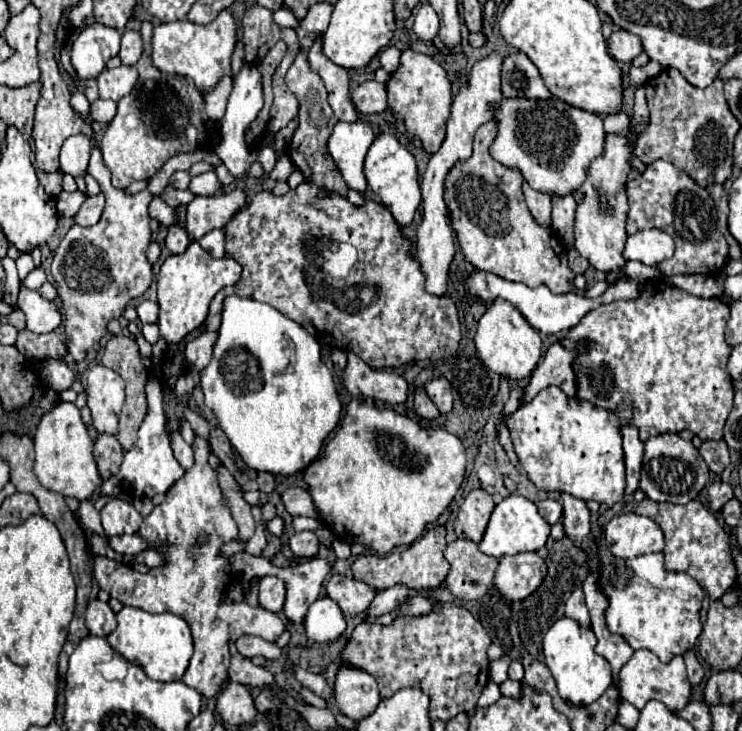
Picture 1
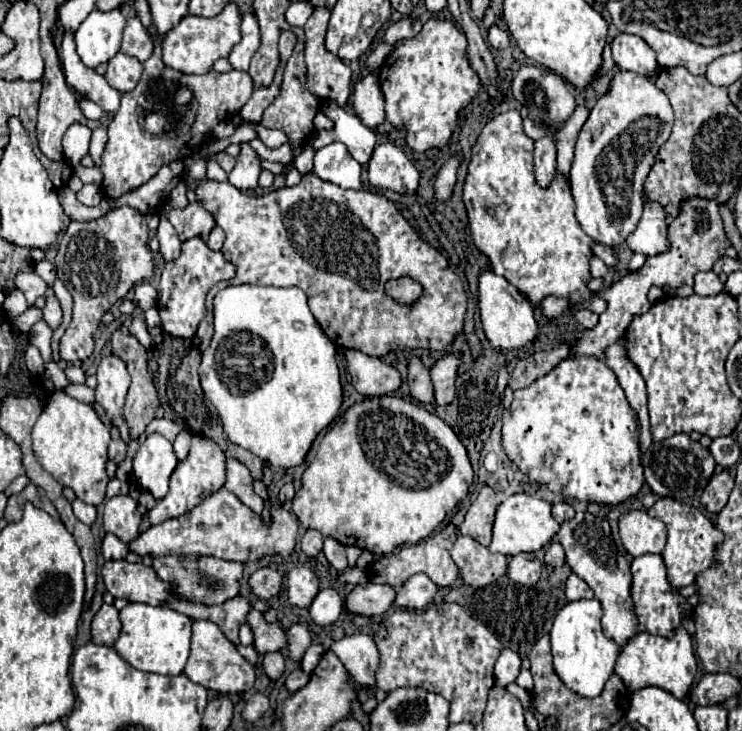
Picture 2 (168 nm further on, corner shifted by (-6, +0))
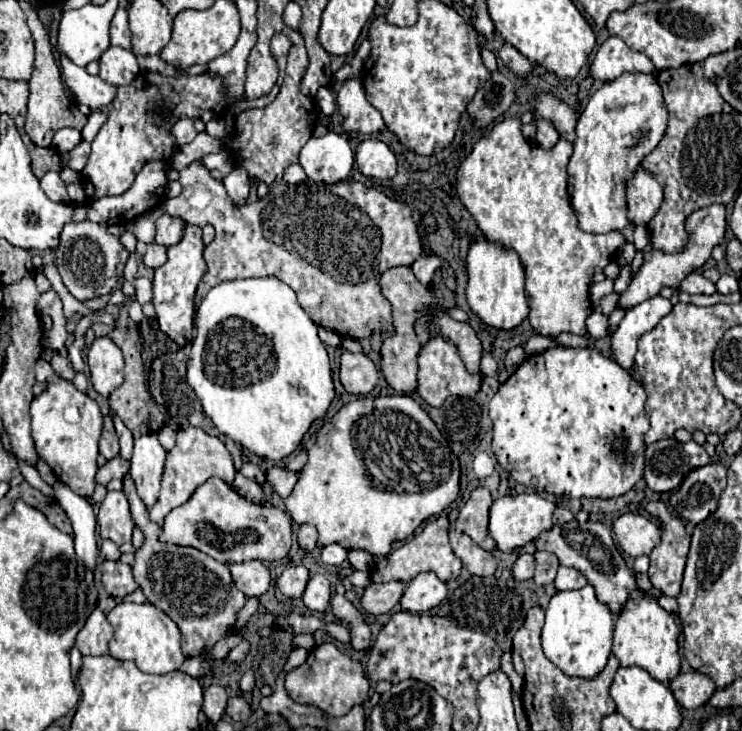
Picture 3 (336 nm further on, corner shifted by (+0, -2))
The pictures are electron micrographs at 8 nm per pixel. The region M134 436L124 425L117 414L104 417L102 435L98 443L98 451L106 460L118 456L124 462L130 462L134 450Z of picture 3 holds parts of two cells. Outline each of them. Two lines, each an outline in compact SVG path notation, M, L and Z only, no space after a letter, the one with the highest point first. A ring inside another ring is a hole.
M111 413L104 417L102 435L98 443L98 451L106 460L110 460L118 456L119 450L119 438Z
M112 413L112 419L119 438L120 450L118 457L121 457L124 462L130 462L134 450L135 437L131 430L124 425L123 421L121 421L121 418L119 418L117 414Z

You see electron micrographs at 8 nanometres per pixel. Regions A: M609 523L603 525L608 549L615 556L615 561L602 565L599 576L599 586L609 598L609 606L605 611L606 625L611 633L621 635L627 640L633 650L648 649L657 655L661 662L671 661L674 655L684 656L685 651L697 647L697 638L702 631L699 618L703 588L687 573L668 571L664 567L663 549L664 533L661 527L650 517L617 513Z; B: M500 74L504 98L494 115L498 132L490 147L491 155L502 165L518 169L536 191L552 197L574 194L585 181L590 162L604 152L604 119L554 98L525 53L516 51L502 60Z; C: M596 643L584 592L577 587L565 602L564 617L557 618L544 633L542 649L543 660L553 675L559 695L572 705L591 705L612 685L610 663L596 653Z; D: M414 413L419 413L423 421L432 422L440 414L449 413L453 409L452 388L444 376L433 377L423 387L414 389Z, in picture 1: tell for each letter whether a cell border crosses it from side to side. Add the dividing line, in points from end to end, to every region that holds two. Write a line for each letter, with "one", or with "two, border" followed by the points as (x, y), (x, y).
A: two, border (661, 552), (648, 552), (632, 558), (615, 558)
B: two, border (504, 98), (519, 97), (536, 100), (553, 98)
C: two, border (564, 616), (574, 617), (581, 624), (589, 626)
D: two, border (424, 387), (430, 400), (440, 413)

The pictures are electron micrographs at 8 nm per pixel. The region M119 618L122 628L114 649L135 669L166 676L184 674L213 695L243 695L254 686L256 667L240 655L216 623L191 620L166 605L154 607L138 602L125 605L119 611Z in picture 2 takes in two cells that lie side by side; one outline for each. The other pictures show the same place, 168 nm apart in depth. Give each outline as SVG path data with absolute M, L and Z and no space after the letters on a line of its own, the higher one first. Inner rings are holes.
M129 602L119 611L122 628L114 649L129 665L147 673L182 675L190 654L191 617L170 609L166 605L154 607L146 603Z
M194 620L190 654L183 671L190 681L208 689L208 692L213 695L227 696L235 695L235 693L243 695L254 686L255 671L256 667L240 655L236 645L233 645L225 637L216 623L207 620Z

